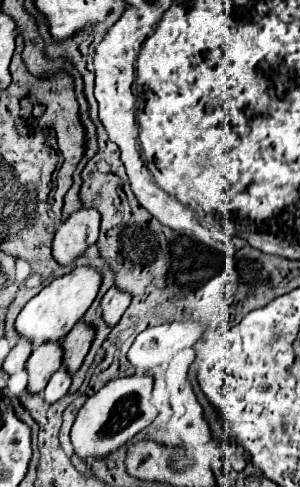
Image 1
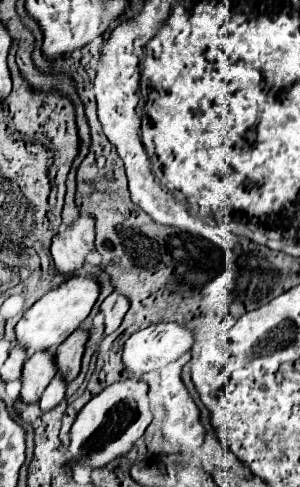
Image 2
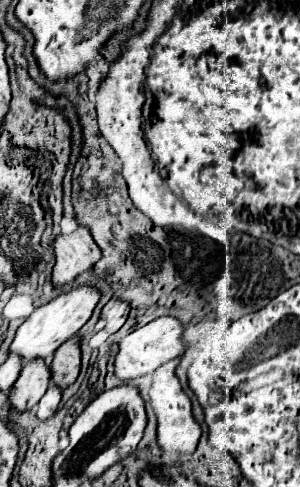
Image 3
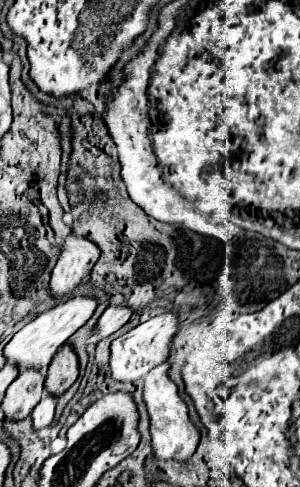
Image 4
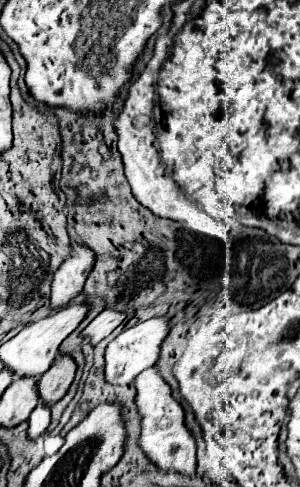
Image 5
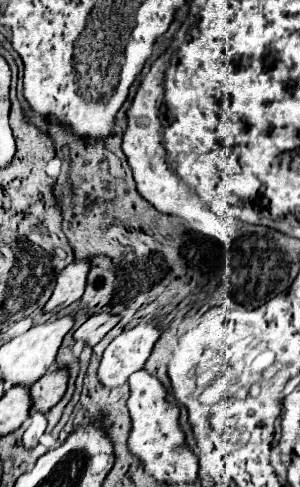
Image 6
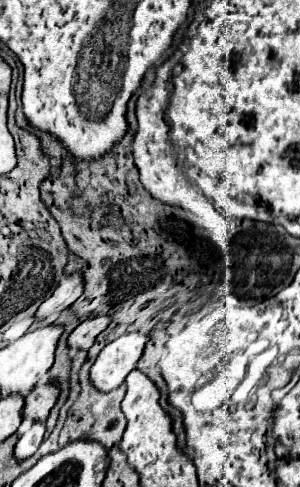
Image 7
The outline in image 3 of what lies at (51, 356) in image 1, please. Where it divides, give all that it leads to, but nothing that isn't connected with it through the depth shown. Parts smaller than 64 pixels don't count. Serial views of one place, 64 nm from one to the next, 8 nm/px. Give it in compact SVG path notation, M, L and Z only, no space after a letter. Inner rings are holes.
M42 358L28 362L22 368L22 372L14 384L14 394L10 396L10 406L18 408L18 410L30 410L44 396L50 376L52 376L52 372Z

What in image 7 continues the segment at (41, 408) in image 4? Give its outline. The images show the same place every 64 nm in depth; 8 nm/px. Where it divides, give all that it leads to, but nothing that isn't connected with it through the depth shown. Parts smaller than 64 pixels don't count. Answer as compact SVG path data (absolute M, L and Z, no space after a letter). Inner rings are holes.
M36 420L34 426L26 434L22 434L22 438L16 444L16 458L18 460L24 460L24 458L32 456L38 450L38 446L42 442L42 436L44 436L44 430L46 430L44 422Z

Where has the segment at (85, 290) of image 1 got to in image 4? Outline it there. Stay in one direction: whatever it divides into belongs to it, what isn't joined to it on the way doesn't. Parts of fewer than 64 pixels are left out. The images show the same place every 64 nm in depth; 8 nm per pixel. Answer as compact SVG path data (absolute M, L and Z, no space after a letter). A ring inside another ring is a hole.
M72 296L72 298L66 298L64 302L58 302L50 310L46 310L46 312L38 314L36 318L32 318L22 330L18 330L12 336L12 340L4 348L6 360L12 360L14 364L18 364L20 370L24 370L24 368L40 368L40 370L46 370L48 364L50 364L50 360L54 358L56 350L80 326L84 326L92 318L96 306L98 306L98 300L92 298L92 296Z

